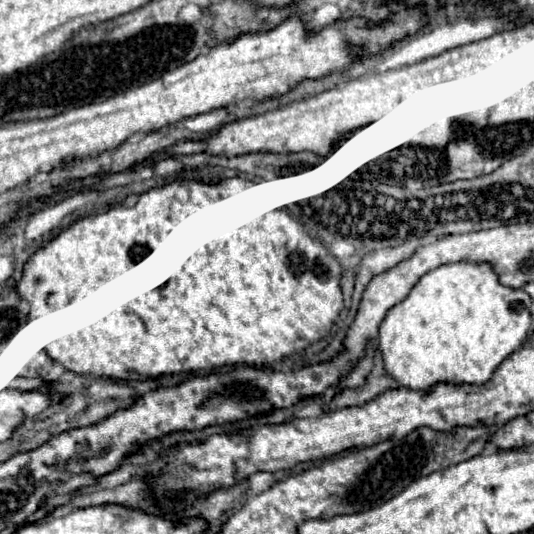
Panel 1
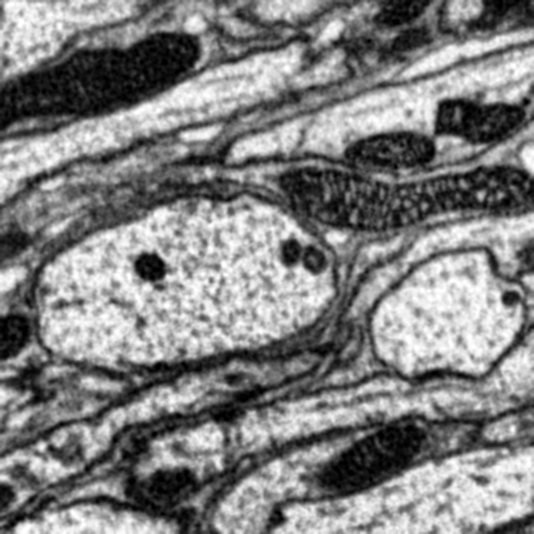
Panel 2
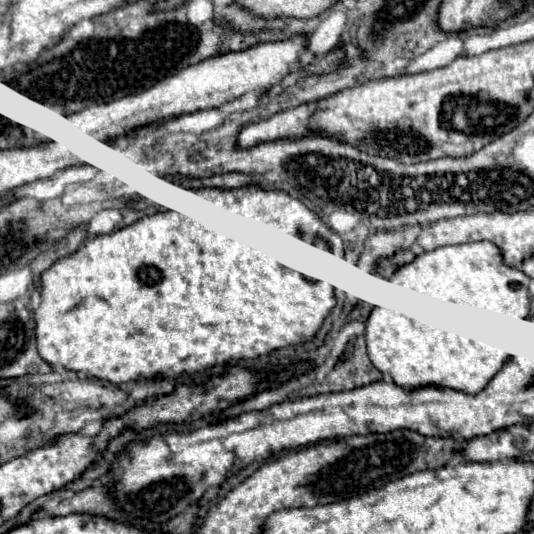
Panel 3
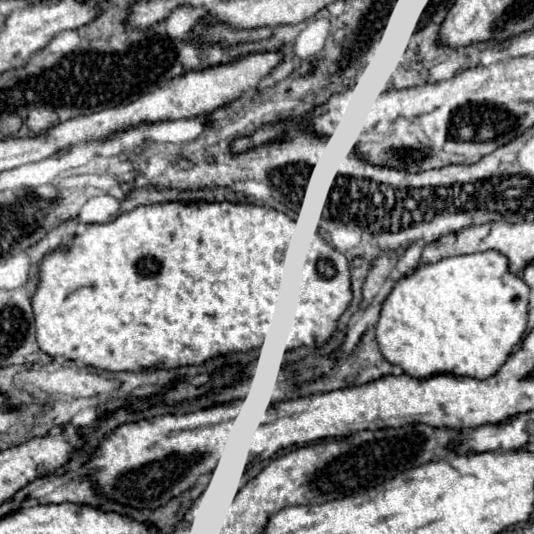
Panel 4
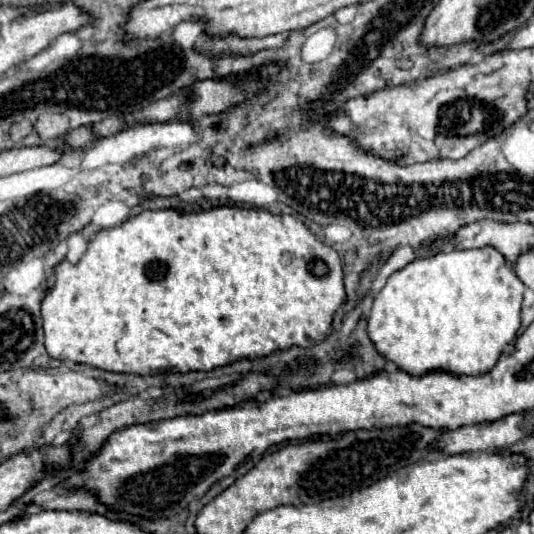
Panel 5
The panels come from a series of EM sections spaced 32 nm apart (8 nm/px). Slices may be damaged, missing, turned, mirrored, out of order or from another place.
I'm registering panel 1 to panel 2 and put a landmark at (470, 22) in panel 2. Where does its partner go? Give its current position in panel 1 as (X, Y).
(460, 8)

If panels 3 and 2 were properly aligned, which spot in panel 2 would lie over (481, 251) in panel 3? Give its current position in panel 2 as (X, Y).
(478, 259)

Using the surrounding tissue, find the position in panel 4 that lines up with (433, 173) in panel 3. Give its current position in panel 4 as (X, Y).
(440, 183)

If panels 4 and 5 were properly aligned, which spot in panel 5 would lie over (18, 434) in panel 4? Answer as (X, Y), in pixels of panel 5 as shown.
(26, 438)

